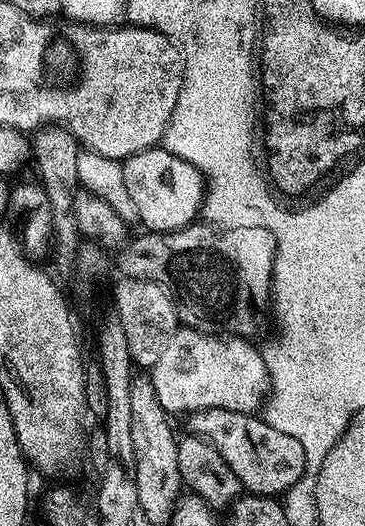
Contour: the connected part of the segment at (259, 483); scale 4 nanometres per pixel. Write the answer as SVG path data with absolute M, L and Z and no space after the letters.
M222 407L199 409L187 414L189 434L203 437L226 459L230 471L238 475L247 492L261 497L276 497L287 492L306 471L306 454L302 443L278 427L270 427L263 416L242 411L226 411Z

